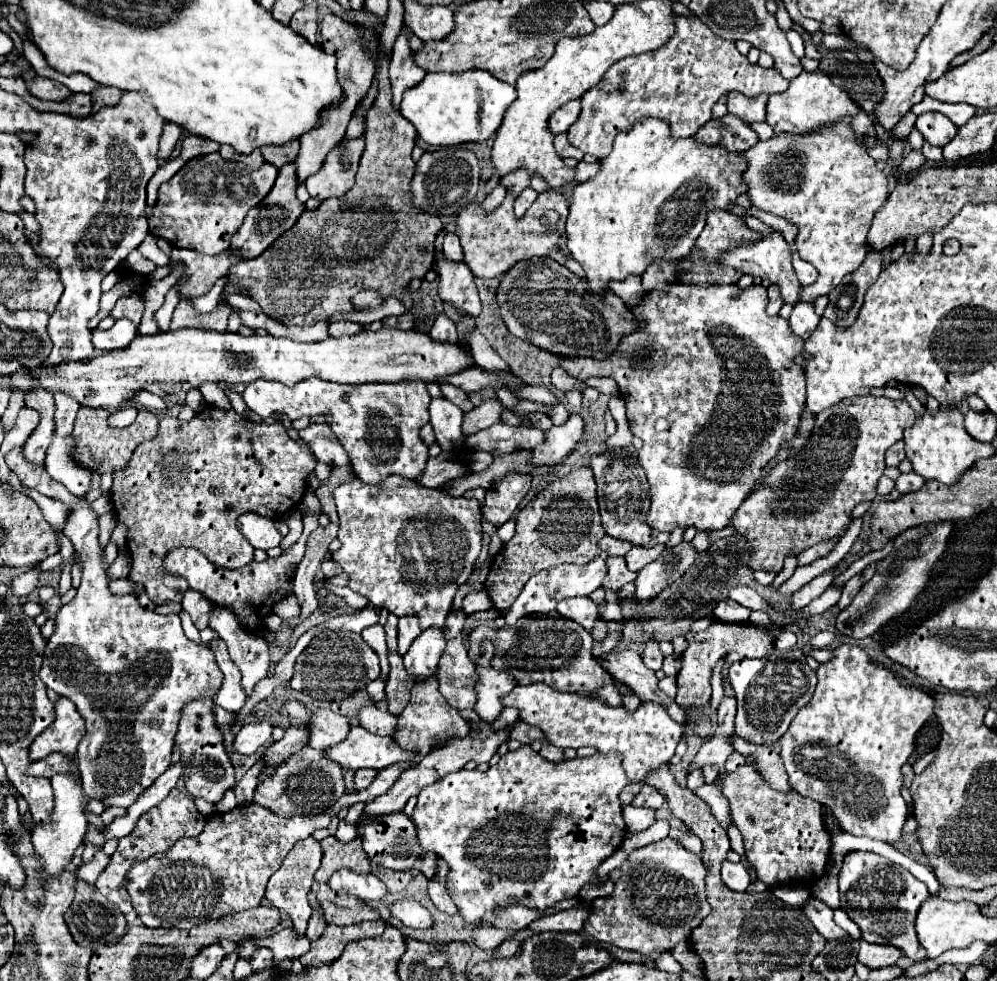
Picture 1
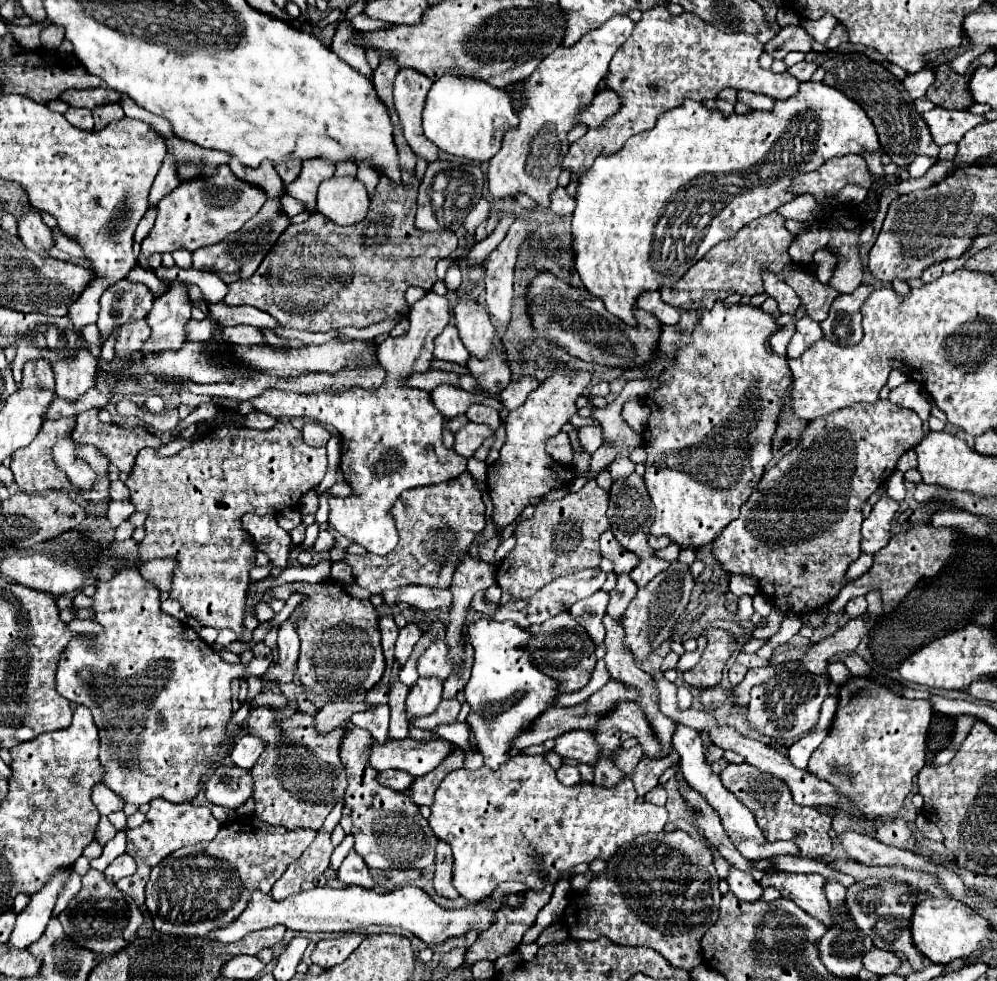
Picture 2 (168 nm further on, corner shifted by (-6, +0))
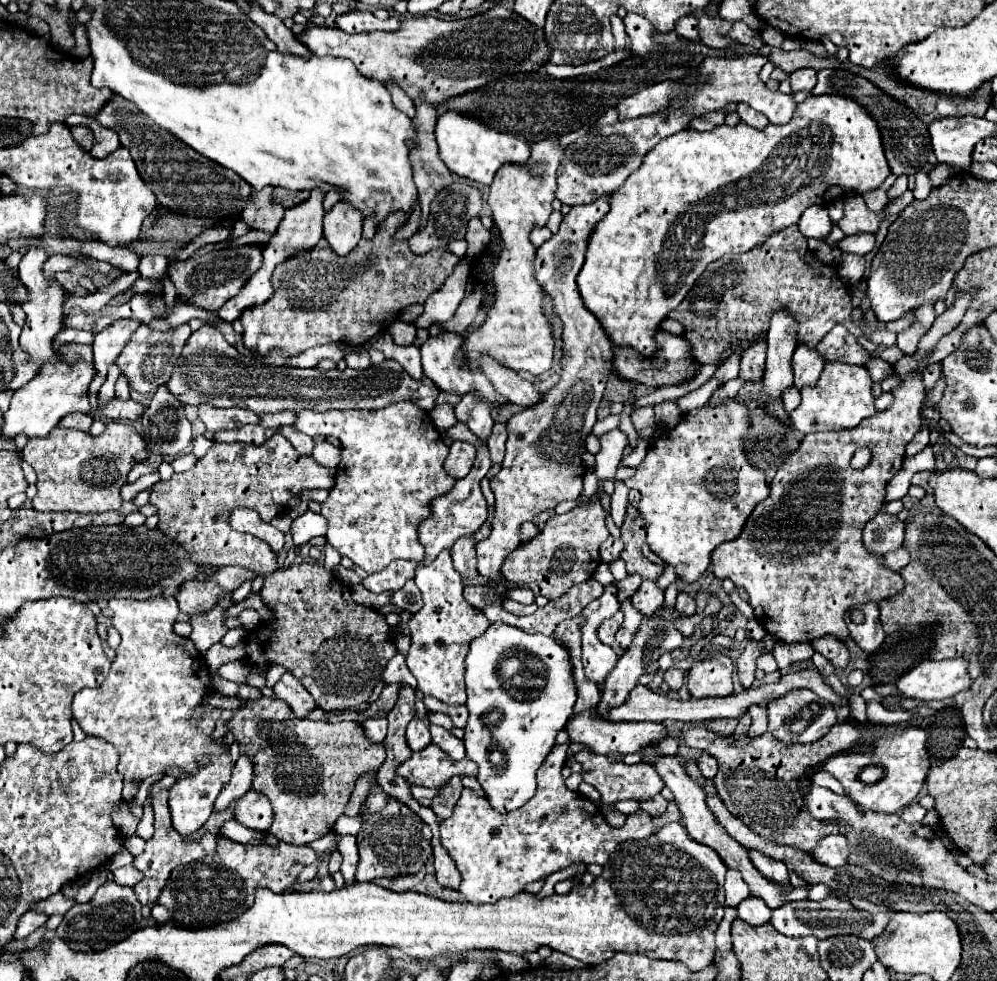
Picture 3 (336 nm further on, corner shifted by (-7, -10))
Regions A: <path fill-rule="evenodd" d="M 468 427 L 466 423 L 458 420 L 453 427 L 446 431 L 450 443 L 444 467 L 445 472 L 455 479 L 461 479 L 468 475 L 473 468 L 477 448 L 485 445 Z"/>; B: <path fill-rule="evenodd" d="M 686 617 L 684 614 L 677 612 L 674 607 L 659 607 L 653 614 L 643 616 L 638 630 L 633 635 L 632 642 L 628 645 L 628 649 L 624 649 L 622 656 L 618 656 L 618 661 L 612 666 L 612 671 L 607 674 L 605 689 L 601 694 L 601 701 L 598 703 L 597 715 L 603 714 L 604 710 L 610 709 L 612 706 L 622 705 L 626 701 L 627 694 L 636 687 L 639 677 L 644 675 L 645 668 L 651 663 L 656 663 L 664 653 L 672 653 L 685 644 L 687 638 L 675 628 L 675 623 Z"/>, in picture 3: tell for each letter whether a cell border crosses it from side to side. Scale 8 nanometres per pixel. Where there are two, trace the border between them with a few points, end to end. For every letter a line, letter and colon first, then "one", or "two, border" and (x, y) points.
A: two, border (450, 443), (455, 440), (463, 440), (470, 442), (476, 448)
B: one

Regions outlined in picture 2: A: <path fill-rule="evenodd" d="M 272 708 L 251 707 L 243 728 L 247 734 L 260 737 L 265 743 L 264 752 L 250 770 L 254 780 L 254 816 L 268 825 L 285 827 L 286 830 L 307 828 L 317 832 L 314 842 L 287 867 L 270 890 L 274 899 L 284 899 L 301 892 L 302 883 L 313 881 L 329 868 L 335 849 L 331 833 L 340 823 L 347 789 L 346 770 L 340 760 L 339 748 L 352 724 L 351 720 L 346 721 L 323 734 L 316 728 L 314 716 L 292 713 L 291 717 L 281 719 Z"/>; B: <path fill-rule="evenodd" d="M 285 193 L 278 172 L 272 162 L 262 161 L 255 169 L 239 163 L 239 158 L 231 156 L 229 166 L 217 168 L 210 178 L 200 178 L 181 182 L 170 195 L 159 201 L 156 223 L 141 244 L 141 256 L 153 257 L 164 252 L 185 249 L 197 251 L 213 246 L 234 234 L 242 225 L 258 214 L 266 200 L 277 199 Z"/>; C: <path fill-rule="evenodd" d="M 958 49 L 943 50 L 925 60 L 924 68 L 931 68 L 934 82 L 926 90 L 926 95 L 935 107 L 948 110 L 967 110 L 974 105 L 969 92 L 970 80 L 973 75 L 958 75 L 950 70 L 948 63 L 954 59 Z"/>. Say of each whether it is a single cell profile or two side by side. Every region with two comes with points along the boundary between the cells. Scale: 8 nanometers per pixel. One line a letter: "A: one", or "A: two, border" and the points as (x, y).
A: two, border (342, 798), (333, 805), (317, 832)
B: two, border (229, 166), (242, 181), (257, 185), (267, 199)
C: one

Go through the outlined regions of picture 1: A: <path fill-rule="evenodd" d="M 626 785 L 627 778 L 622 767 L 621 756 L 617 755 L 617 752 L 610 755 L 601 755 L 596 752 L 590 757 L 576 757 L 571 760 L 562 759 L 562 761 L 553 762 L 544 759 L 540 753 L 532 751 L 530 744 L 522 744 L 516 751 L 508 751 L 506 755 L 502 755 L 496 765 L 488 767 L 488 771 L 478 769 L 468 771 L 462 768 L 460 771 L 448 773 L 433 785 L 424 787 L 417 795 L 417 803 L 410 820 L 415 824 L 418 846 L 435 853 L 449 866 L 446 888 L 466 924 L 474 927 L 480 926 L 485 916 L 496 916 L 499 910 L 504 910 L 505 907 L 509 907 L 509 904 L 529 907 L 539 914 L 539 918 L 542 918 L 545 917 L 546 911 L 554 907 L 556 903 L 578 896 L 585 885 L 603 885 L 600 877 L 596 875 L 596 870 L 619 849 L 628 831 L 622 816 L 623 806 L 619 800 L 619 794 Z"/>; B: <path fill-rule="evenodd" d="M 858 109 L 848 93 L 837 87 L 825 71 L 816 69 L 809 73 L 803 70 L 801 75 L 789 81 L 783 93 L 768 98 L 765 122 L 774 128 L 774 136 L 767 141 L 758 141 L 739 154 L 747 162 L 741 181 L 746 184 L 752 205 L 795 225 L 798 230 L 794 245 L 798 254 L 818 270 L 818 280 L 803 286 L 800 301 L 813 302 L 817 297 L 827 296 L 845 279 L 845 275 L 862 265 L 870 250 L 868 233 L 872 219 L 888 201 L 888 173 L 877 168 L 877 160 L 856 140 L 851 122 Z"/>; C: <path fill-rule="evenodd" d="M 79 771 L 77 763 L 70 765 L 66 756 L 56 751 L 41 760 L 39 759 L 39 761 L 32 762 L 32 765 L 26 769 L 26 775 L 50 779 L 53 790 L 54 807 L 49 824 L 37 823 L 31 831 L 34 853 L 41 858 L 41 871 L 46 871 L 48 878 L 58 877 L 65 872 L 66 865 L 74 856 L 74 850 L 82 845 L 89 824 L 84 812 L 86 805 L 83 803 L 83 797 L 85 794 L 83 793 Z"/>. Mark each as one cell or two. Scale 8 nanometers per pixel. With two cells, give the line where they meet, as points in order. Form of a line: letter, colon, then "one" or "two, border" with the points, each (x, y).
A: one
B: two, border (852, 116), (840, 116), (805, 133), (782, 131), (775, 134)
C: two, border (80, 777), (73, 770), (64, 770), (57, 772), (50, 779)

